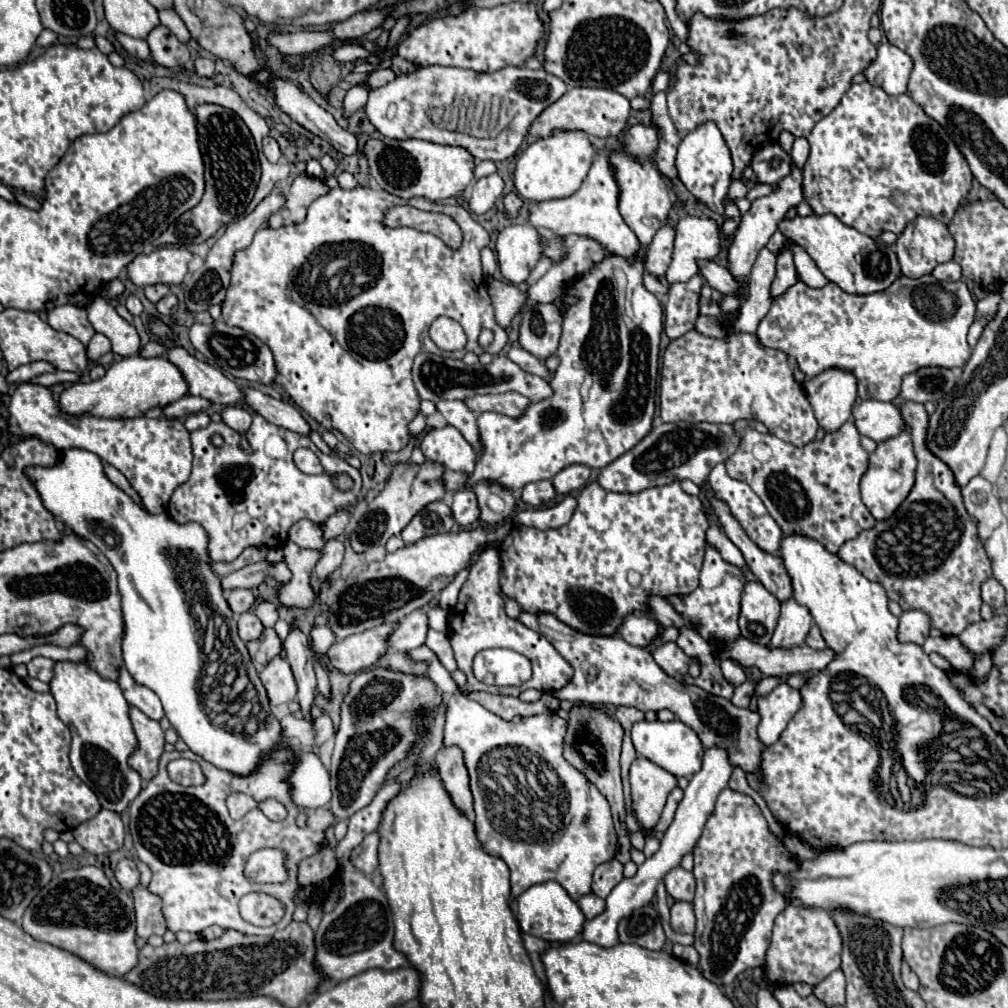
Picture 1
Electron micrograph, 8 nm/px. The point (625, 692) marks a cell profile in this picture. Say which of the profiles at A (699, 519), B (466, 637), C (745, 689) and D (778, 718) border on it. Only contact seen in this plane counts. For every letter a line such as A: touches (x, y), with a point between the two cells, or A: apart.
A: touches (587, 634)
B: touches (565, 660)
C: touches (737, 706)
D: touches (756, 729)

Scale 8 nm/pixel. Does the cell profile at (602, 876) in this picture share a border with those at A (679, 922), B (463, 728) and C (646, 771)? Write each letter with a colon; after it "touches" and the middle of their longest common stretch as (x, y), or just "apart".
A: apart
B: touches (595, 869)
C: apart

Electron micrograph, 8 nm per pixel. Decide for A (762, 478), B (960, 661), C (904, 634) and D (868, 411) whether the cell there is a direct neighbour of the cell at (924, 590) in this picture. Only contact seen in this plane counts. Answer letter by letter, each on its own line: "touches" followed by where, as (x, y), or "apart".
A: touches (856, 536)
B: touches (949, 634)
C: touches (923, 612)
D: touches (903, 418)

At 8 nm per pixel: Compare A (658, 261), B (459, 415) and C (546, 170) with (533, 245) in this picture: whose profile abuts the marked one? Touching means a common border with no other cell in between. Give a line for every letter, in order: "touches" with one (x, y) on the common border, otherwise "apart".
A: apart
B: apart
C: apart

